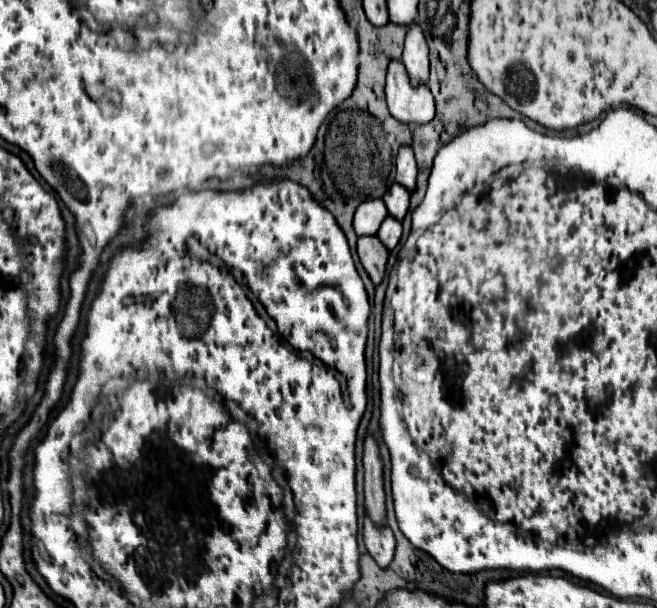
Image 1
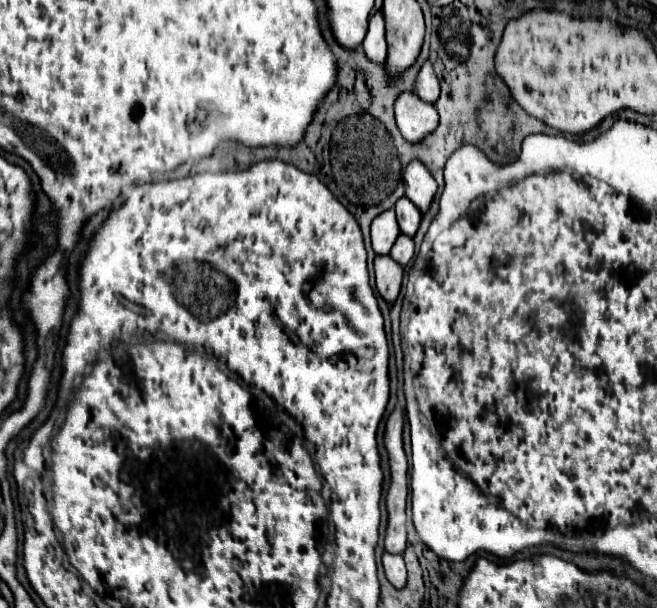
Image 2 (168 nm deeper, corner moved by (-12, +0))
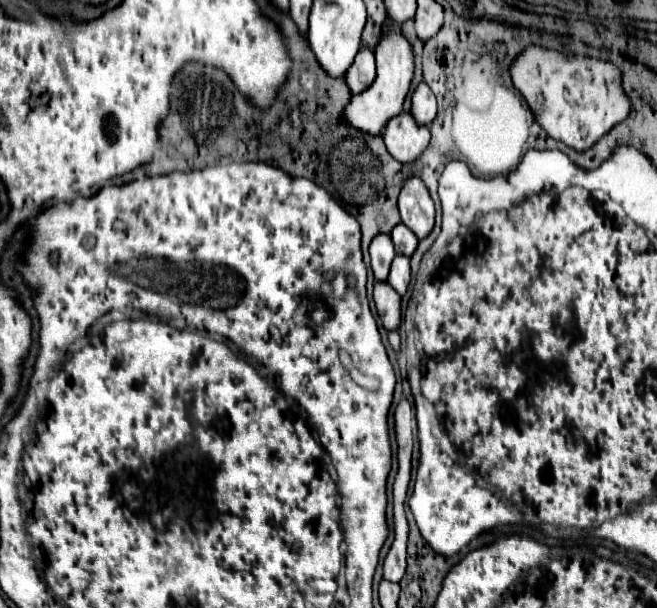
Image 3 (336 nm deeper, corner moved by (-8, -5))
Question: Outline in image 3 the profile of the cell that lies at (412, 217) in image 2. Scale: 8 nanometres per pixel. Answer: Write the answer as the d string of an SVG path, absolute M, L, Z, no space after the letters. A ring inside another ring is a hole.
M398 223L394 229L392 229L392 241L394 241L394 247L396 247L396 253L400 255L412 255L416 245L418 245L418 237L404 225L404 223Z

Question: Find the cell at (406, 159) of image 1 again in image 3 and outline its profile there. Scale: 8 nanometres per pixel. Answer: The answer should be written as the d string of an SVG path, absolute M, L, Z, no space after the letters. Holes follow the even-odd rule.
M420 177L406 179L398 197L398 209L402 215L402 223L410 227L418 239L424 239L432 231L434 201Z

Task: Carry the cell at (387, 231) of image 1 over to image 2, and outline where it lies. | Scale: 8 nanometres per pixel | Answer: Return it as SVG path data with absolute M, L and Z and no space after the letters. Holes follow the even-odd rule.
M400 234L398 240L396 240L396 244L394 244L394 248L392 248L392 252L390 252L390 256L392 256L392 260L398 260L398 264L402 268L406 268L406 264L414 256L414 242L412 242L412 238Z

